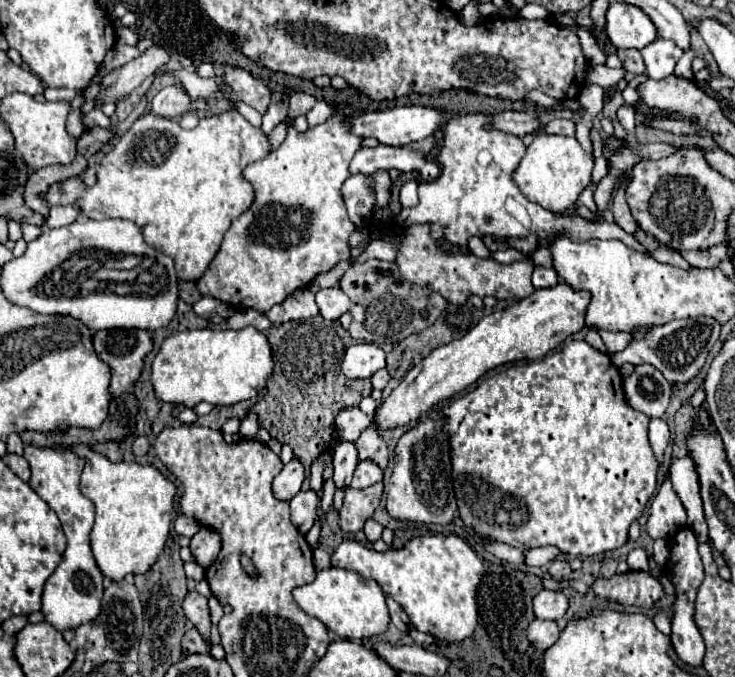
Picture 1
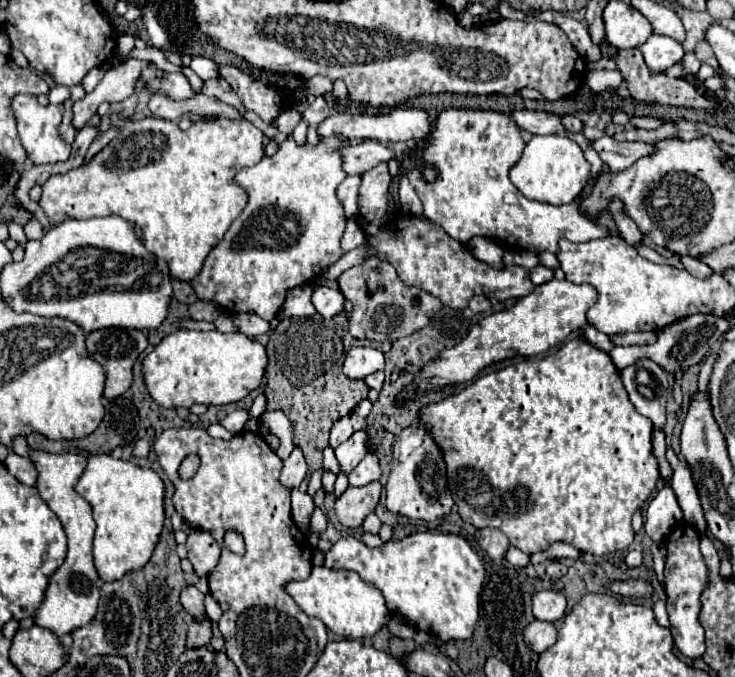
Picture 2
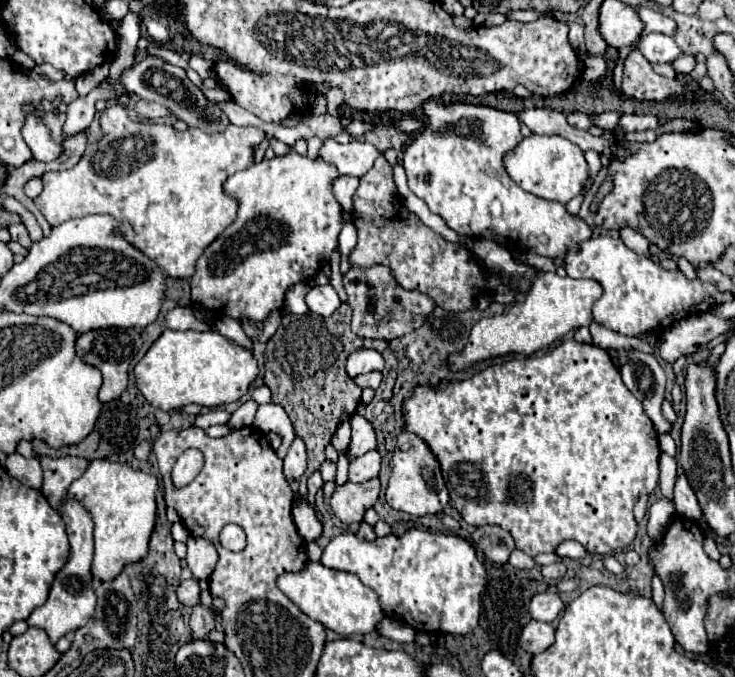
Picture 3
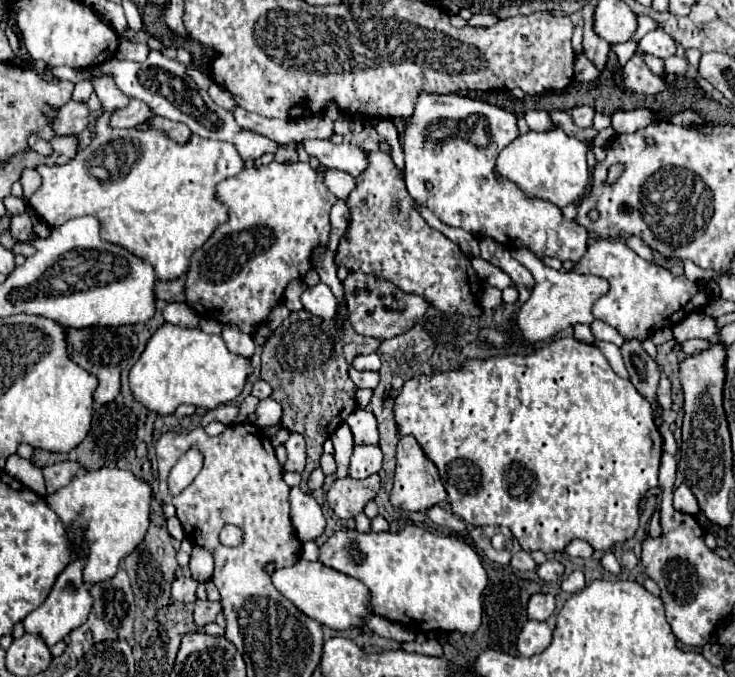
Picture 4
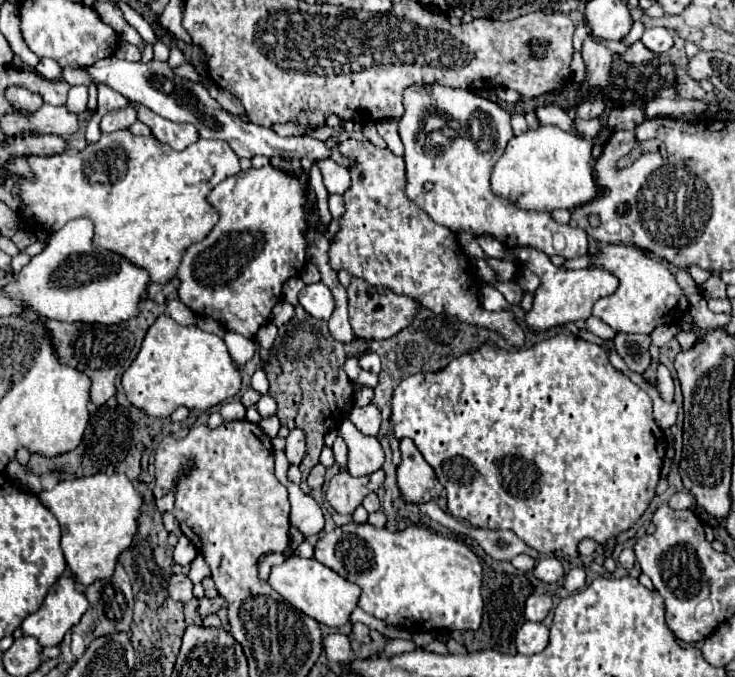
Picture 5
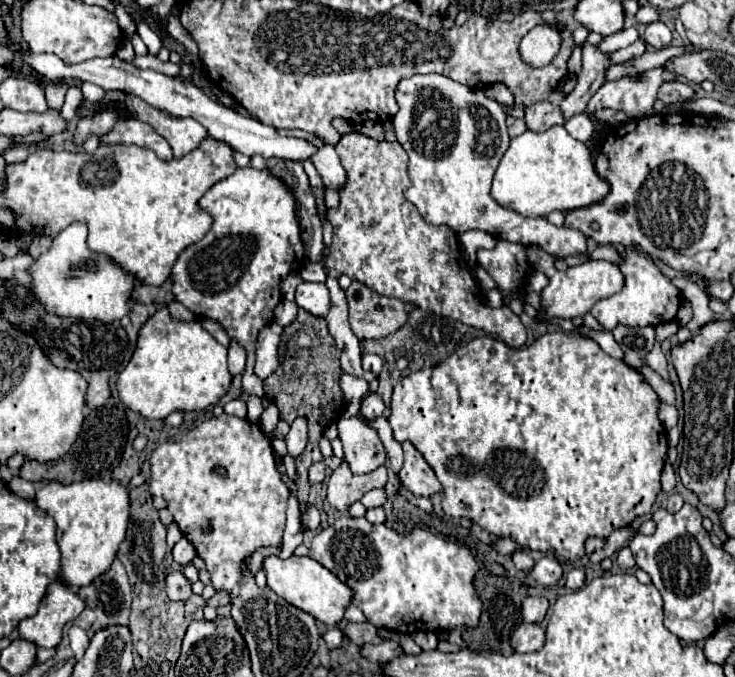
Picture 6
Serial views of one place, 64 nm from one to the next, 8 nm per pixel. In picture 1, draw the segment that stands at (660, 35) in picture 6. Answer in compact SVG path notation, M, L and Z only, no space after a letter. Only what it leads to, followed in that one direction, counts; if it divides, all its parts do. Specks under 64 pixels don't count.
M656 38L652 44L644 46L640 52L642 52L644 64L646 64L646 74L656 80L670 76L678 58L684 54L684 50L676 48L676 44L672 44L672 40L660 40L660 38Z

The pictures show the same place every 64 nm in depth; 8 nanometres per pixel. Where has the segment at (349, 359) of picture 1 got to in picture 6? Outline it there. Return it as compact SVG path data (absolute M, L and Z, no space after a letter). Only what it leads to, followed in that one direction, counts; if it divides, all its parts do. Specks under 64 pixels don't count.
M364 354L362 356L362 366L364 366L364 370L370 370L372 374L380 374L380 370L382 370L382 358L380 356L376 356L376 354Z

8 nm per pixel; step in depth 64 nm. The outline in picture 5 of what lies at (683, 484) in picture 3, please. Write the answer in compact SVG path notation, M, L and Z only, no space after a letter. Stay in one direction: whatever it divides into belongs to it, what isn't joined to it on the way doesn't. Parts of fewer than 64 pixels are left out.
M676 492L670 500L668 506L672 510L684 510L684 508L692 508L694 506L694 498L690 496L690 492Z

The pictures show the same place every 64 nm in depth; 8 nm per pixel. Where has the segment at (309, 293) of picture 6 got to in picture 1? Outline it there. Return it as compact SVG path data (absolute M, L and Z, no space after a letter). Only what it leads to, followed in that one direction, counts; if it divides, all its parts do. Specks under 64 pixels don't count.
M338 286L316 292L316 304L320 308L322 318L326 320L336 320L350 310L350 298Z

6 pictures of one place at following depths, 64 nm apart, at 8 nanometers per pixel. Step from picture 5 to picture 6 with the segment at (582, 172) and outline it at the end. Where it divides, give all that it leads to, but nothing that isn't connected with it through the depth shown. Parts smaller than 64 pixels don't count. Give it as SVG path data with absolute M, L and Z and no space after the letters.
M552 126L546 132L530 132L530 130L526 130L522 136L510 140L510 148L502 156L502 160L498 164L498 170L494 174L490 196L500 206L504 206L508 210L514 210L514 212L520 212L522 216L546 218L554 210L568 212L568 210L576 210L576 208L584 208L584 206L596 204L596 202L606 198L608 190L610 190L608 184L594 170L594 162L592 162L588 146L584 142L574 140L564 130L564 126Z

